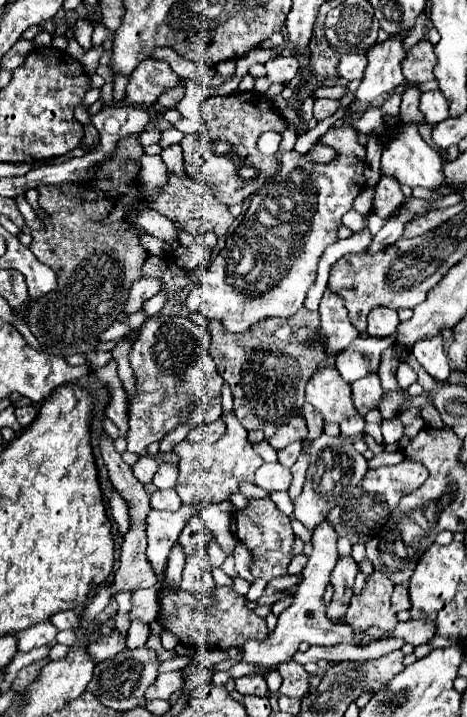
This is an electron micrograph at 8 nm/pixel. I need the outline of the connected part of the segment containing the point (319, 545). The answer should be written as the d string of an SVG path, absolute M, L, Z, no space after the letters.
M322 521L314 531L312 531L312 553L310 553L310 561L306 565L306 569L302 571L304 581L298 585L296 593L294 593L294 601L288 609L284 609L284 613L278 617L278 625L276 631L272 635L268 635L262 643L258 641L246 641L244 643L244 661L248 663L264 663L264 665L274 665L274 663L284 663L288 661L298 645L302 641L310 643L310 645L338 645L338 643L366 643L364 635L352 635L354 631L350 631L350 625L346 623L330 623L326 619L326 607L322 603L322 595L326 585L330 583L330 575L332 569L338 561L338 551L336 551L336 541L338 541L338 533L334 529L334 525L330 521Z

